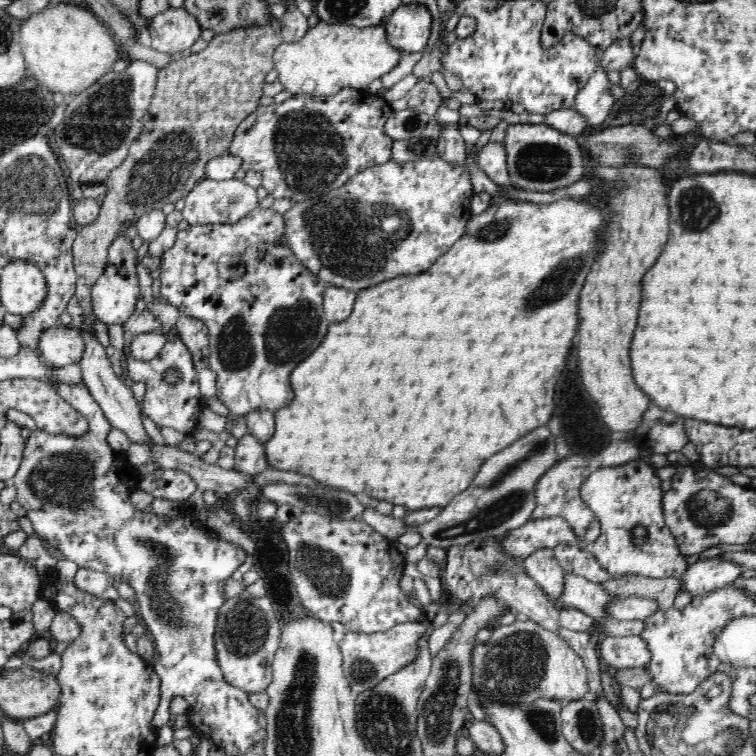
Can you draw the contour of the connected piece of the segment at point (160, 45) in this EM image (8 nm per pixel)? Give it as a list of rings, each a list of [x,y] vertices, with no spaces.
[[[185,7],[175,8],[153,16],[147,26],[153,50],[176,53],[190,49],[201,37],[202,28]]]

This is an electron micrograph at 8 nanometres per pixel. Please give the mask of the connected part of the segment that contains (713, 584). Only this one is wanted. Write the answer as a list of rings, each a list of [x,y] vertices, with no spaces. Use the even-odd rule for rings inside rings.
[[[719,557],[698,559],[683,572],[681,590],[692,596],[703,596],[732,584],[742,571],[742,566]]]

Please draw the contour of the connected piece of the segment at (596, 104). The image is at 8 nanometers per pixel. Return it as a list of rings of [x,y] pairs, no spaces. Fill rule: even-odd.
[[[598,68],[575,96],[573,109],[585,118],[587,126],[604,124],[614,106],[606,73]]]

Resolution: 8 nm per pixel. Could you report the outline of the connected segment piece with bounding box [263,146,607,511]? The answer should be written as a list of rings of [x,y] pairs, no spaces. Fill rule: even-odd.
[[[475,146],[468,149],[466,160],[473,189],[476,194],[482,191],[488,192],[491,198],[498,197],[500,204],[488,206],[484,212],[472,215],[464,234],[450,248],[450,252],[436,260],[436,264],[428,272],[418,276],[392,278],[372,288],[357,291],[356,304],[350,318],[340,324],[331,323],[320,348],[316,348],[312,356],[305,358],[292,370],[290,387],[294,392],[294,400],[292,404],[274,413],[274,435],[263,445],[269,467],[304,474],[314,478],[318,484],[348,490],[359,497],[363,497],[360,492],[366,492],[376,500],[386,500],[394,506],[404,506],[407,511],[433,507],[444,509],[456,494],[464,492],[472,484],[480,468],[480,458],[484,460],[488,456],[494,456],[512,442],[520,440],[518,436],[526,436],[528,432],[538,426],[544,426],[550,420],[554,410],[554,388],[562,374],[568,346],[572,346],[572,338],[578,326],[578,292],[582,288],[582,282],[586,280],[586,274],[592,268],[596,250],[601,248],[601,238],[598,236],[605,225],[607,209],[597,209],[574,199],[557,200],[552,204],[505,200],[499,192],[500,186],[479,167],[479,161],[474,157],[474,148]]]

